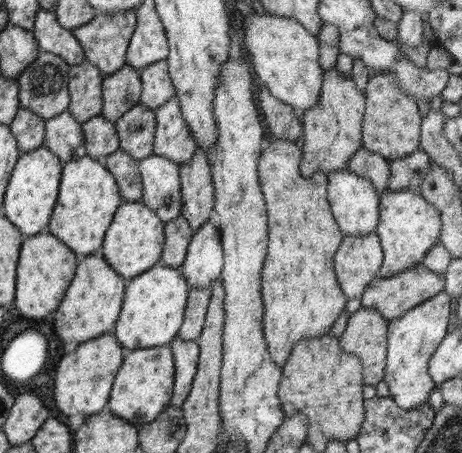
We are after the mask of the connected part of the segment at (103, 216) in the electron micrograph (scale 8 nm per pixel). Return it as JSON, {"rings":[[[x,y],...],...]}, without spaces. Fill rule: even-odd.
{"rings":[[[86,155],[65,162],[60,189],[50,222],[45,231],[66,244],[78,258],[86,258],[103,246],[104,236],[124,201],[114,176],[98,161]]]}

